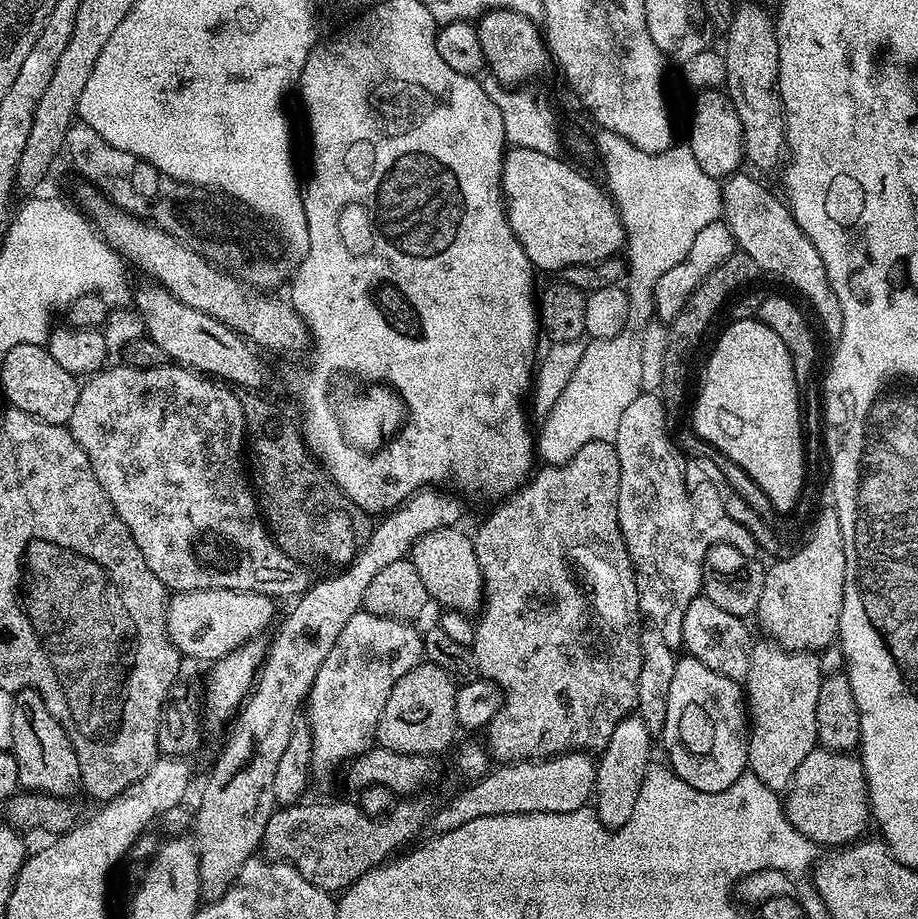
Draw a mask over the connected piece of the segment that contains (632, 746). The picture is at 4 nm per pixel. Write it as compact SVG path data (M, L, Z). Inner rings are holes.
M633 714L614 726L614 734L610 734L610 742L599 753L596 760L596 787L594 789L594 807L598 818L610 829L618 829L630 822L630 814L634 814L634 806L638 803L638 790L642 790L642 778L648 765L653 763L653 733L649 732L646 722Z

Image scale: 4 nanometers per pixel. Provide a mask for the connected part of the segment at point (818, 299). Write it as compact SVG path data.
M741 170L732 173L723 181L720 189L720 198L724 203L722 223L728 227L735 247L750 254L754 262L760 267L761 273L772 276L779 276L783 281L792 280L796 285L804 289L804 292L811 296L812 303L816 304L817 312L824 318L828 332L832 332L835 341L840 339L842 334L842 306L838 306L838 296L830 286L830 278L826 274L826 266L822 262L822 254L814 250L810 238L798 226L798 222L792 216L792 210L783 199L780 200L768 188L763 188L752 176L747 176L747 171Z

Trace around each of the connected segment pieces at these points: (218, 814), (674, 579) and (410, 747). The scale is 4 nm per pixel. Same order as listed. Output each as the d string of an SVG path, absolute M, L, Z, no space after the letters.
M425 486L415 494L408 497L403 504L393 508L383 517L381 524L377 523L368 535L368 541L364 543L358 555L352 559L351 564L339 569L329 580L320 580L313 583L304 592L299 593L296 605L288 612L284 621L279 621L280 629L276 632L272 644L267 645L264 654L264 664L260 667L259 677L248 694L247 700L240 706L231 721L232 733L200 792L200 809L194 812L194 843L196 852L200 856L200 895L205 901L217 900L229 886L236 881L236 876L242 870L242 866L257 855L266 834L266 822L270 822L273 812L278 805L274 798L274 773L278 770L278 761L290 742L290 734L298 726L296 720L296 708L305 707L308 695L312 689L314 678L318 670L322 670L322 662L326 662L326 654L330 654L334 642L338 642L338 634L342 634L342 626L350 622L355 612L361 611L366 586L374 579L378 570L390 566L390 562L398 562L405 559L411 553L414 542L422 534L430 534L430 530L450 528L461 523L460 515L464 508L456 496L447 496L439 492L439 487Z
M641 392L638 398L634 398L634 402L630 402L630 406L626 406L626 411L618 422L618 434L614 441L620 471L618 526L626 542L632 569L636 572L640 615L658 634L662 634L662 642L666 642L666 646L676 650L684 642L682 618L686 616L686 606L690 606L695 596L701 595L704 586L704 556L713 544L729 544L750 557L755 557L758 549L754 538L738 522L719 518L711 524L706 517L696 513L696 508L692 505L690 485L684 480L685 457L680 457L679 450L672 445L664 419L666 413L663 399L655 392Z
M427 662L414 665L390 690L390 698L382 706L382 718L378 718L375 743L398 754L432 756L442 751L458 732L454 714L457 687L446 670Z

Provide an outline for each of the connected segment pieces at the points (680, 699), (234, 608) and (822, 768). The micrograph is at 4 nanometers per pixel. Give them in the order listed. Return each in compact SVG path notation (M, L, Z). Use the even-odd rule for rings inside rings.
M684 654L677 659L674 679L670 681L670 698L666 698L664 719L664 752L668 755L667 767L675 772L682 782L703 792L721 792L730 786L748 768L748 729L746 715L746 692L737 681L714 674L710 666L702 666L692 656Z
M207 588L206 590L190 590L189 592L172 592L168 597L168 609L166 610L166 632L170 638L170 642L174 642L174 646L180 651L181 657L188 658L193 656L196 660L208 660L207 662L215 662L221 660L226 654L233 652L238 646L242 646L248 640L257 639L261 635L260 631L271 622L275 621L277 601L270 596L264 596L261 592L243 592L242 590L226 590L225 588Z
M815 747L794 774L782 800L788 821L816 845L848 846L859 841L870 828L868 783L859 755Z

